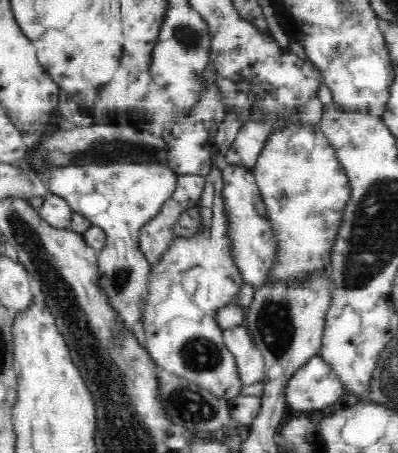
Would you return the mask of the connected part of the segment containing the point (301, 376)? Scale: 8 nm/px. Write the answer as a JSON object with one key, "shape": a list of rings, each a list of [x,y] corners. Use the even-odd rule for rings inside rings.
{"shape":[[[317,355],[295,372],[286,393],[289,408],[298,412],[331,406],[344,391],[343,383],[333,367]]]}

